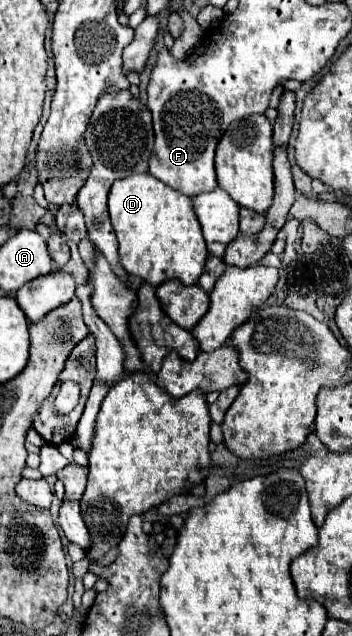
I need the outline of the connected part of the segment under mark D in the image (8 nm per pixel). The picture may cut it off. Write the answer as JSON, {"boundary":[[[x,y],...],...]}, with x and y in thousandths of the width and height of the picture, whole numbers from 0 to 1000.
{"boundary":[[[389,270],[315,292],[310,340],[338,381],[338,409],[366,431],[435,450],[491,437],[520,447],[554,447],[565,440],[594,396],[537,308],[486,299],[486,292],[423,270]]]}

